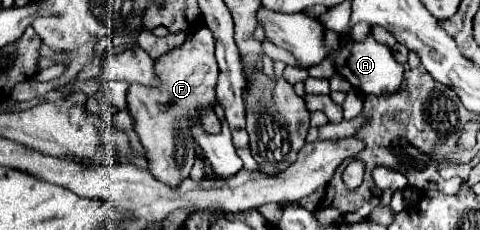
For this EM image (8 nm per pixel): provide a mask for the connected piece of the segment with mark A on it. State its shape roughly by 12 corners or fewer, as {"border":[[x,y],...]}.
{"border":[[372,36],[346,38],[336,70],[364,94],[394,94],[404,68]]}

